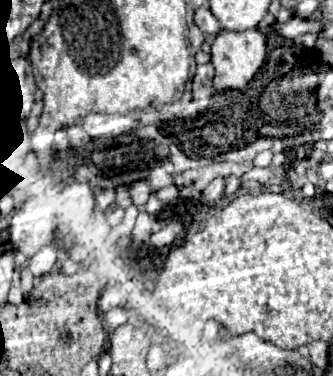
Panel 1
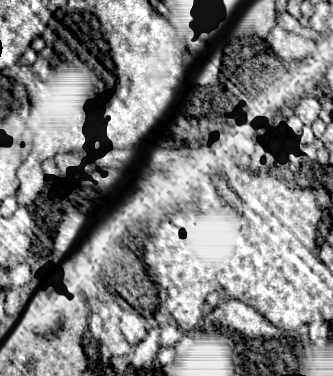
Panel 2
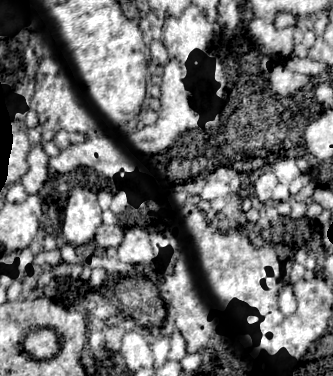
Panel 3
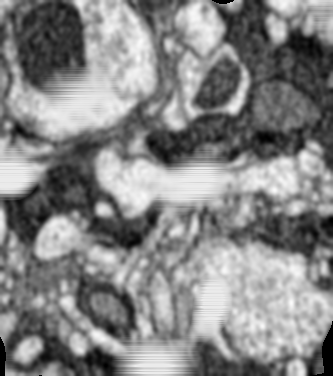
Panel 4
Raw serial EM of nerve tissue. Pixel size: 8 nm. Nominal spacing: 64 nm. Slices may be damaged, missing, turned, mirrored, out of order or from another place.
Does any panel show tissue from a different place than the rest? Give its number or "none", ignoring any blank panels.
none

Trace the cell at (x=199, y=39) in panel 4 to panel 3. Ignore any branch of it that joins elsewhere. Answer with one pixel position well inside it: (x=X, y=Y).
(x=187, y=40)

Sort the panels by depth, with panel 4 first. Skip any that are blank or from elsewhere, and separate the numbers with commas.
4, 3, 2, 1

